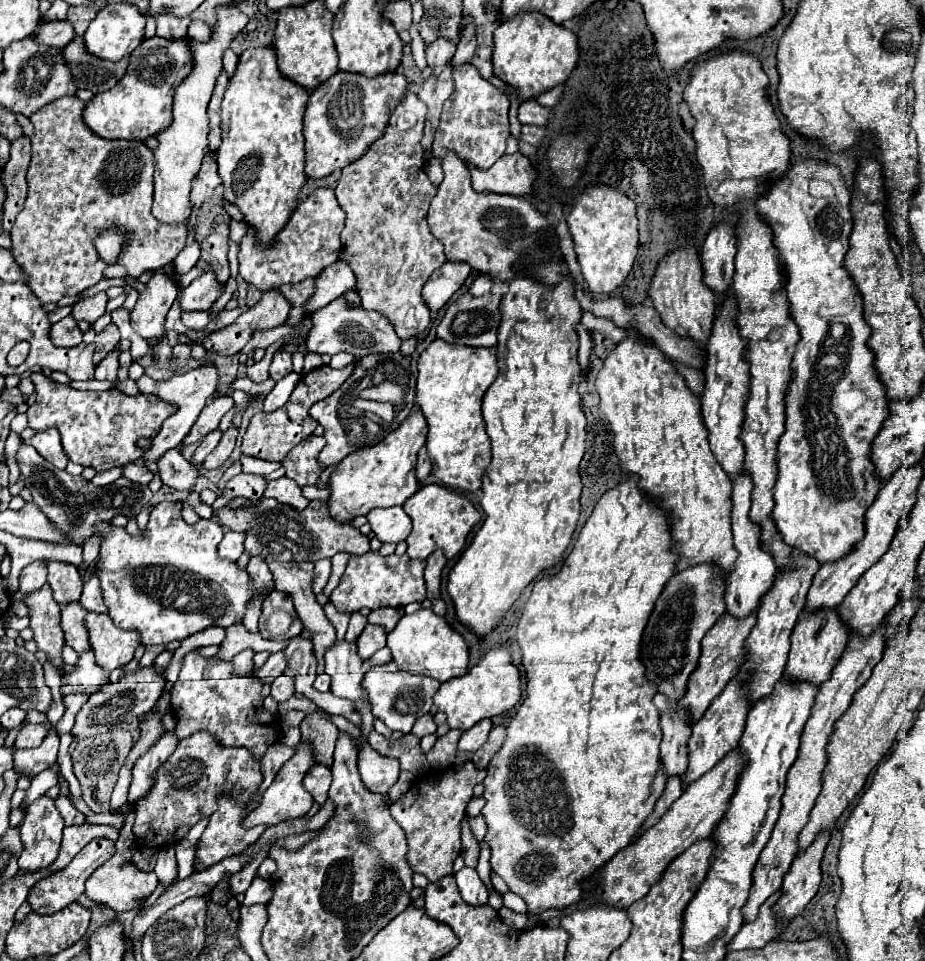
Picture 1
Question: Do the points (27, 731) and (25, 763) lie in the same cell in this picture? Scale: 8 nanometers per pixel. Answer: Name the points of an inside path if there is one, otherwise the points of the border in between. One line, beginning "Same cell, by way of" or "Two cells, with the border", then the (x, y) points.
Two cells, with the border (15, 750), (29, 749), (40, 746), (41, 742), (44, 740), (44, 737), (46, 737), (46, 735), (48, 735), (49, 733), (49, 730), (51, 730)

